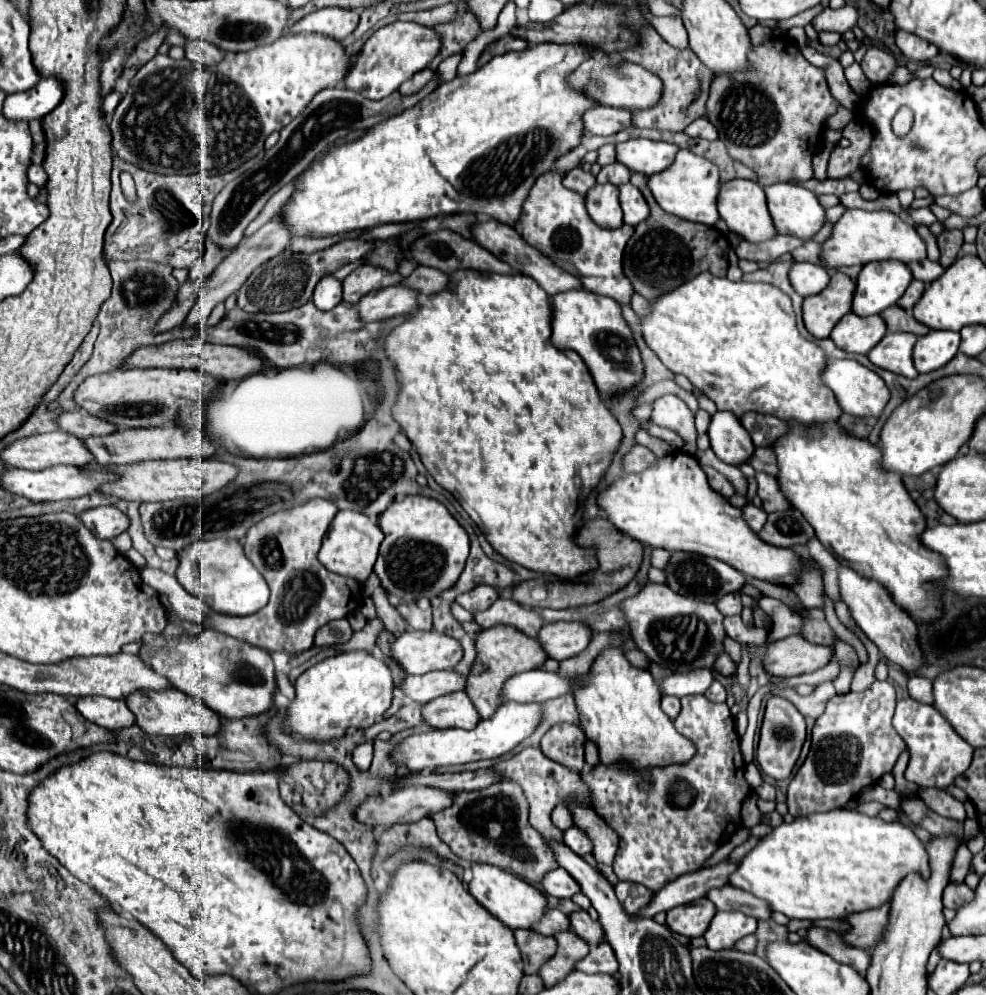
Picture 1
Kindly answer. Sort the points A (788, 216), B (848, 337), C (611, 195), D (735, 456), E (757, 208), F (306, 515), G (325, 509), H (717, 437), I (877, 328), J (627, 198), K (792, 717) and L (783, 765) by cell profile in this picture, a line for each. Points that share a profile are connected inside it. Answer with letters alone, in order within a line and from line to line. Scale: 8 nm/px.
A
B I
C
D H
E
F G
J
K L

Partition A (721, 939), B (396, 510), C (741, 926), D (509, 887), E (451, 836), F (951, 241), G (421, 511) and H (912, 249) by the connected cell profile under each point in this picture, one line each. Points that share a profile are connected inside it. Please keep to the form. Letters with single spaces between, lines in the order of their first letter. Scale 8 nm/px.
A C
B G
D
E
F
H

